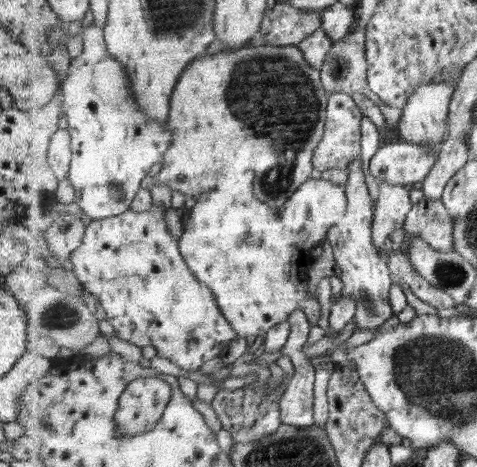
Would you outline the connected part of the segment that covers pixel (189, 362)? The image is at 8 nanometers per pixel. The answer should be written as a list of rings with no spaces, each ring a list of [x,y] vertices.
[[[153,205],[151,210],[135,212],[130,209],[119,216],[88,224],[83,244],[72,252],[68,266],[77,274],[82,287],[97,297],[122,340],[133,345],[152,346],[158,356],[169,359],[186,371],[196,371],[209,360],[225,355],[238,332],[222,314],[213,292],[190,270],[180,251],[180,241],[171,235],[165,224],[165,206]]]

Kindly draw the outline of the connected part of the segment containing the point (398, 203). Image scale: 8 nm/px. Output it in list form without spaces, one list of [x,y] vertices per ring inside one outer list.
[[[379,183],[373,223],[374,245],[377,248],[383,247],[384,251],[388,251],[385,247],[387,238],[395,230],[405,230],[405,221],[413,205],[409,200],[409,187],[403,188],[403,184]]]

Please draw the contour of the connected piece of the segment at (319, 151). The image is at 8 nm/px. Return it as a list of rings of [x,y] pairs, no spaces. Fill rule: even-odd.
[[[345,92],[331,93],[328,98],[328,120],[324,137],[316,148],[313,157],[315,169],[325,172],[325,170],[337,168],[348,172],[348,166],[361,154],[361,118],[363,118],[363,114],[351,98],[351,94]]]

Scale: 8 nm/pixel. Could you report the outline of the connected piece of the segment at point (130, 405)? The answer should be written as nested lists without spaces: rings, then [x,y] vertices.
[[[147,377],[131,381],[121,395],[120,409],[117,410],[117,426],[121,426],[121,434],[135,436],[153,430],[161,421],[171,400],[172,385],[165,379]]]

